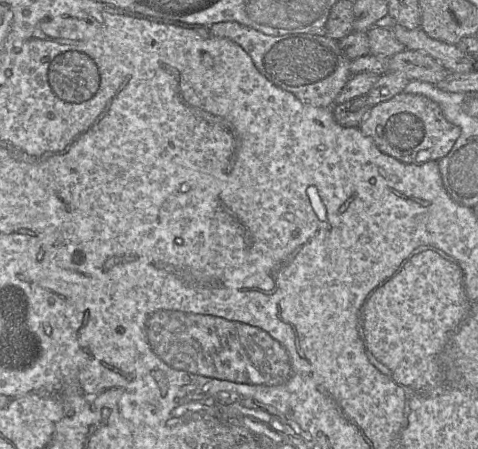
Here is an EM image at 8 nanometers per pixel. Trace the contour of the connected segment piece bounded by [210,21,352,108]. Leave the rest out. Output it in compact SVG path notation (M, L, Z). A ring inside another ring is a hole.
M236 21L215 23L210 26L212 34L231 39L240 45L252 58L255 66L273 84L293 93L303 103L315 107L331 108L338 94L352 77L350 71L351 60L341 51L338 41L326 35L312 33L294 33L282 36L264 34L254 28Z

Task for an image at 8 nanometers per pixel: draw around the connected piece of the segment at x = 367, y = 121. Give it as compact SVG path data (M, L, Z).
M399 93L388 101L372 106L361 122L359 129L370 137L377 148L384 154L389 155L406 164L423 164L428 161L439 161L445 157L461 134L461 129L448 122L441 108L429 98L408 93Z

